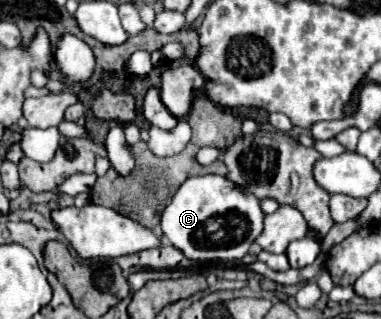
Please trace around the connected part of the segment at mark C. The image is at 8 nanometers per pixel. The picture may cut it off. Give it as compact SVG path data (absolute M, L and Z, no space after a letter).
M194 176L188 178L178 192L172 196L170 204L162 212L160 228L166 240L190 260L240 260L262 232L264 214L260 202L250 194L240 190L224 176Z

